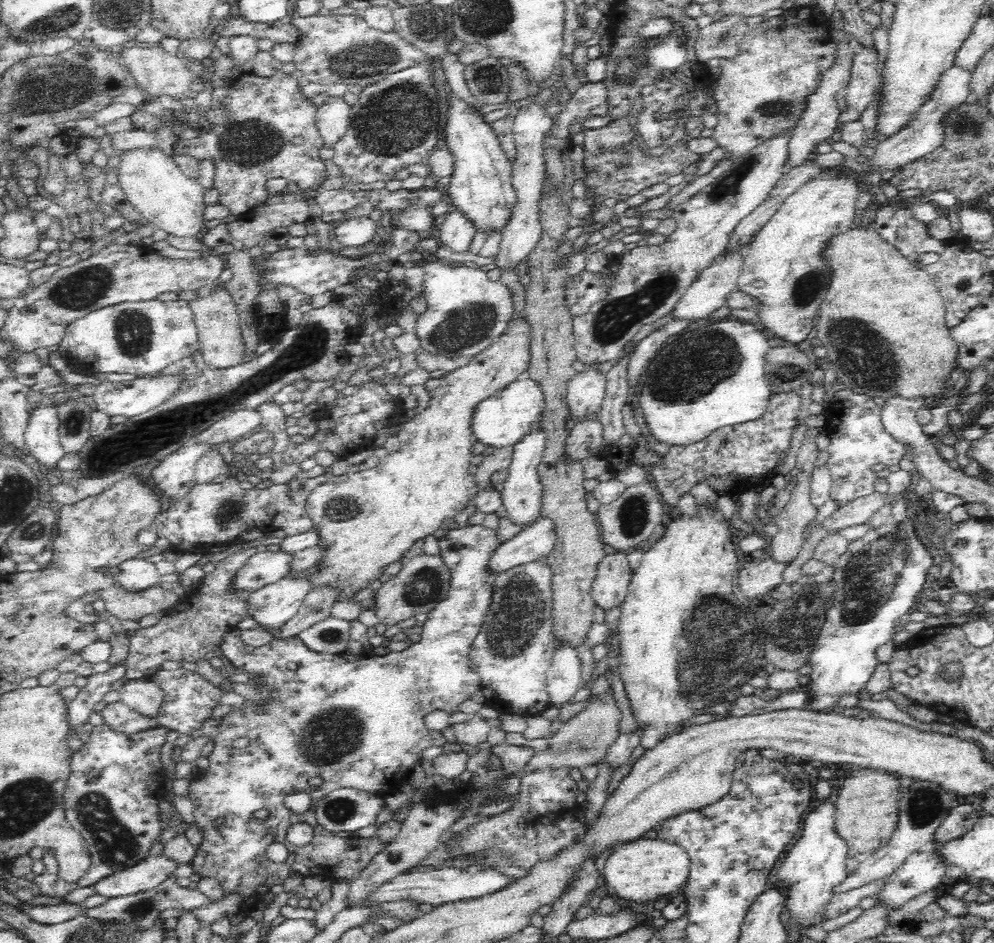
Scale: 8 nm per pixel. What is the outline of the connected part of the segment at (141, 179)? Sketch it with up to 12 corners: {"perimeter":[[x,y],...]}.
{"perimeter":[[159,148],[118,162],[128,202],[168,235],[205,226],[205,190]]}

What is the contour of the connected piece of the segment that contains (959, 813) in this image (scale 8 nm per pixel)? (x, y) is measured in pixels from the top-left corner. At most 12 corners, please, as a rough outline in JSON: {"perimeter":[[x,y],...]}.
{"perimeter":[[955,804],[935,830],[938,843],[962,836],[977,804]]}

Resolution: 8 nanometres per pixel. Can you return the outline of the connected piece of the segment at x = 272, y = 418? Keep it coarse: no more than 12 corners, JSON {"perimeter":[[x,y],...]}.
{"perimeter":[[273,401],[258,405],[262,421],[253,431],[272,433],[266,453],[274,468],[282,465],[290,442],[286,416]]}

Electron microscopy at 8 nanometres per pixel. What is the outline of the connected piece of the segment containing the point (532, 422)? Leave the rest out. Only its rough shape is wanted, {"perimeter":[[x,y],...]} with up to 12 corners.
{"perimeter":[[522,377],[478,404],[474,435],[514,446],[539,430],[544,392]]}

